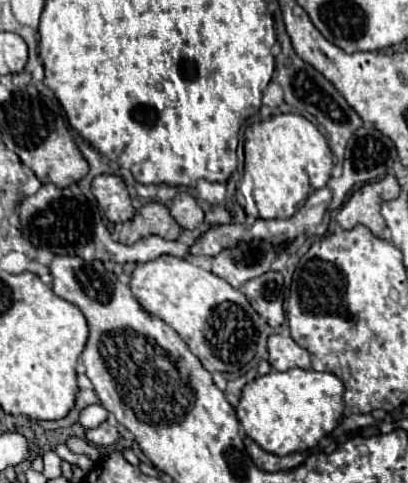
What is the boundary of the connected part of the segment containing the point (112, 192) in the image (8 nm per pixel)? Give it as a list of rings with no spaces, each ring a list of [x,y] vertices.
[[[99,175],[91,183],[91,191],[99,203],[99,211],[105,213],[111,223],[125,223],[133,217],[131,197],[121,177]]]

